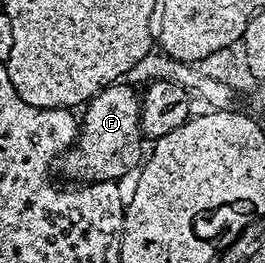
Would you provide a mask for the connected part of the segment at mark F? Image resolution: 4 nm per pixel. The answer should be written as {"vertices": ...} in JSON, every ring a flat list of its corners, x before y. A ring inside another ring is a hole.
{"vertices":[[117,80,111,86,92,95,81,117,77,140,61,161,63,172,70,178,87,181,117,181,132,162,140,146,141,95,127,86,127,81]]}

